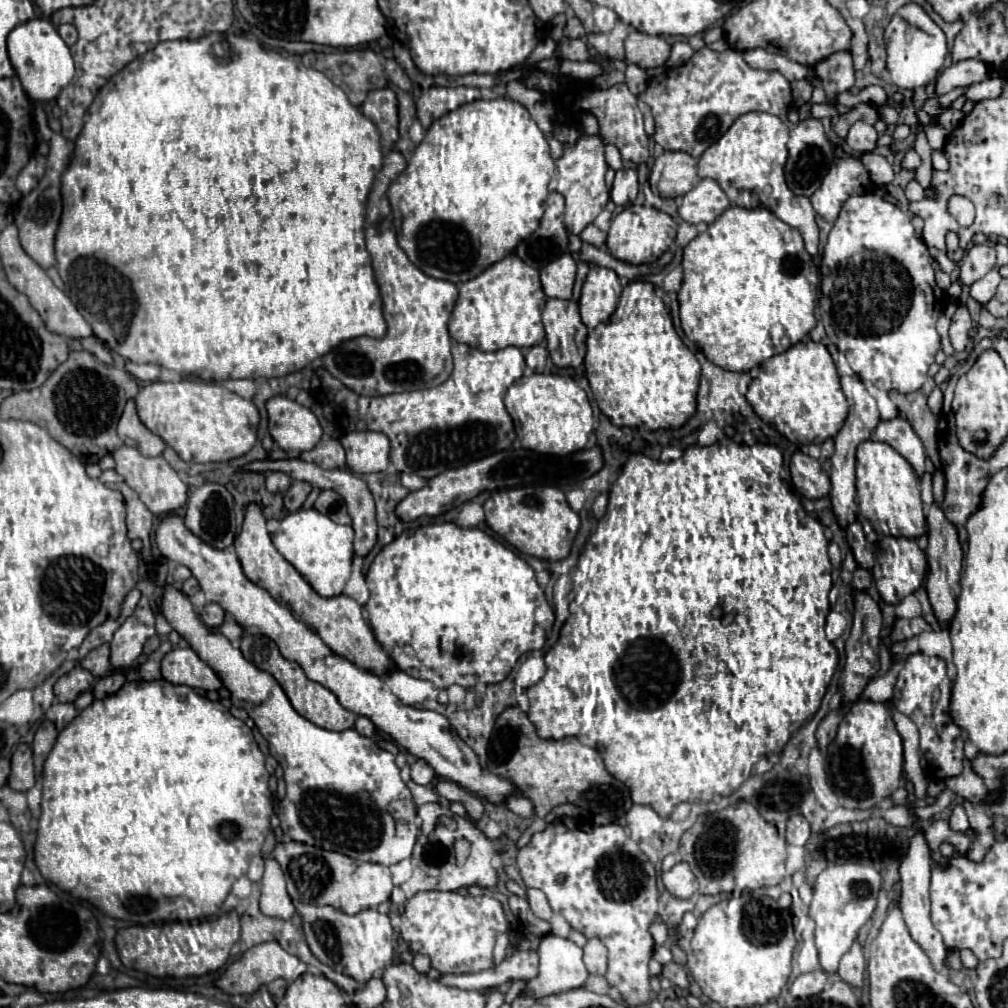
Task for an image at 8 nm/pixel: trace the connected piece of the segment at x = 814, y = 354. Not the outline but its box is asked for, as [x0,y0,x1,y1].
[746,339,848,445]

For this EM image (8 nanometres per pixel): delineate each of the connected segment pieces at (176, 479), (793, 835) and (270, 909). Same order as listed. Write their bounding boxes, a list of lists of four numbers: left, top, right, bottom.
[[114,445,188,515],[786,815,810,845],[260,875,294,919]]

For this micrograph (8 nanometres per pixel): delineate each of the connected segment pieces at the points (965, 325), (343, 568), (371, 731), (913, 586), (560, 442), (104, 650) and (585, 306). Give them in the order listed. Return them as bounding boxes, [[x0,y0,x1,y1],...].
[[950,305,972,351],[272,507,354,597],[354,717,376,737],[872,537,926,605],[504,375,594,455],[80,643,110,677],[580,267,620,329]]

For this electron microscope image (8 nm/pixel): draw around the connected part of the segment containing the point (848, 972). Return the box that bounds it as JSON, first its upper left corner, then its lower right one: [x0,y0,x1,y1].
[838,941,866,987]

